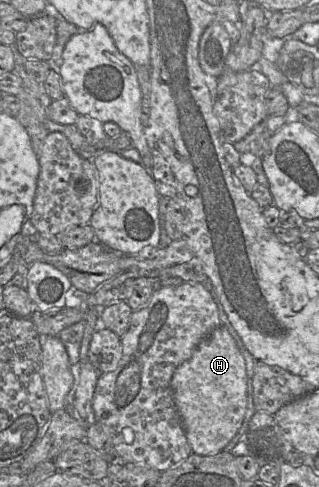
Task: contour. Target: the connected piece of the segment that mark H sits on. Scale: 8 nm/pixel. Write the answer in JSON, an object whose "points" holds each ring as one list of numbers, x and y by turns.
{"points":[[223,308,218,309,221,325,207,336,194,350,192,356,182,363,171,379,173,401,181,418,192,453,213,456,232,440,244,418,248,396,252,391,252,379,256,360,245,349,240,337,231,326]]}

